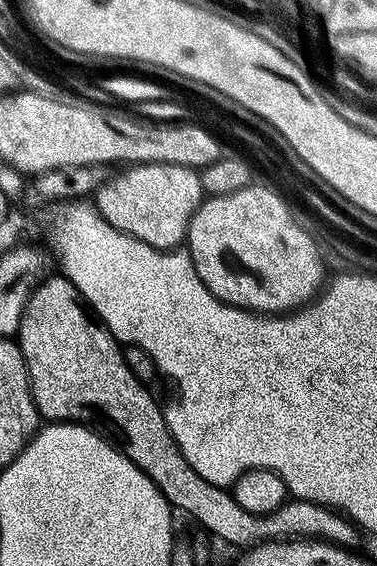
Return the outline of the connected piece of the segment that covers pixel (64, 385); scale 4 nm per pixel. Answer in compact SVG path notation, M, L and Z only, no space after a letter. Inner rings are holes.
M49 277L44 278L31 293L17 334L17 344L27 361L27 375L31 378L31 397L35 400L35 410L44 422L94 423L100 430L108 429L109 432L116 433L116 437L113 437L114 444L159 488L172 510L179 512L180 509L193 520L200 521L199 525L212 538L220 537L231 545L243 545L242 547L276 539L318 539L340 547L354 546L351 544L361 536L360 530L344 514L328 506L291 499L271 513L250 513L237 504L234 496L224 486L201 479L201 475L197 475L197 471L187 465L185 455L181 455L167 421L163 418L161 405L155 402L154 395L127 366L120 342L115 340L105 325L88 313L80 298L79 289L67 277Z

